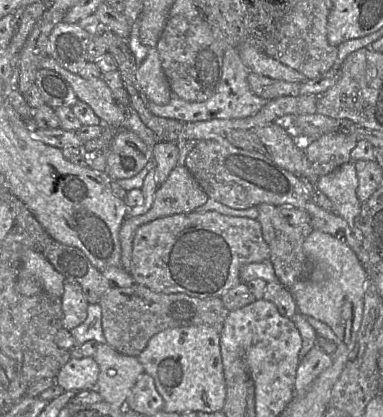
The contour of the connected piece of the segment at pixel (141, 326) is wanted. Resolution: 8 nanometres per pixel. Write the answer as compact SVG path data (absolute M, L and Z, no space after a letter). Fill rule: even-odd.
M134 284L130 287L110 287L100 298L102 331L106 343L120 354L137 357L157 333L175 327L208 325L219 333L230 312L221 297L197 298L183 293L156 293Z

